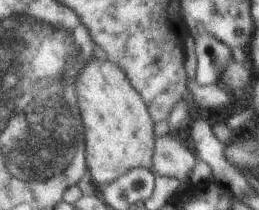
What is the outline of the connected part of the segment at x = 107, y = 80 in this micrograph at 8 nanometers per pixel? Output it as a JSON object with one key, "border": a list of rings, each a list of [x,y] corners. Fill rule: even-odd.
{"border":[[[98,51],[81,70],[76,82],[92,181],[96,185],[109,184],[127,174],[131,168],[153,168],[157,139],[155,121],[145,99],[135,90],[126,71]]]}

